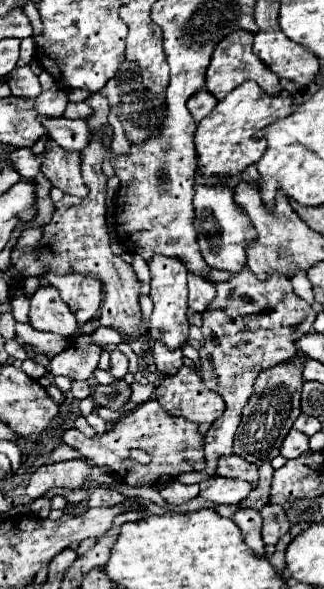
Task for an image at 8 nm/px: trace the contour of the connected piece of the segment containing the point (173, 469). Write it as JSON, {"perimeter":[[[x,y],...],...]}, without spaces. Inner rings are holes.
{"perimeter":[[[149,399],[137,405],[131,413],[121,417],[113,429],[103,435],[85,437],[79,429],[67,429],[61,435],[63,443],[79,451],[89,461],[97,463],[97,467],[111,469],[119,481],[127,485],[143,485],[143,487],[159,487],[169,481],[175,481],[179,475],[193,471],[197,461],[203,461],[203,435],[199,433],[199,425],[173,417],[161,409],[155,399]],[[129,449],[143,449],[151,455],[151,463],[139,465],[129,461]]]}

